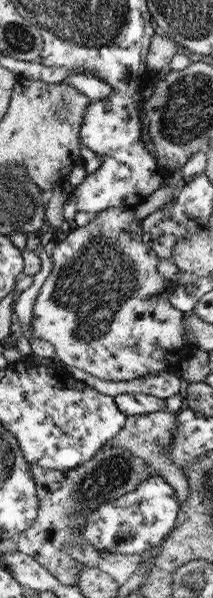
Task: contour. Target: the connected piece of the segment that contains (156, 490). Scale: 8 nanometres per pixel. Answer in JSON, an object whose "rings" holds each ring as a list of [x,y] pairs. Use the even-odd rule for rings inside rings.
{"rings":[[[151,475],[136,487],[135,491],[103,503],[87,515],[87,527],[77,532],[82,532],[82,537],[96,551],[104,555],[141,555],[152,547],[162,544],[176,528],[176,520],[181,516],[179,498],[175,495],[175,489],[159,475]]]}

